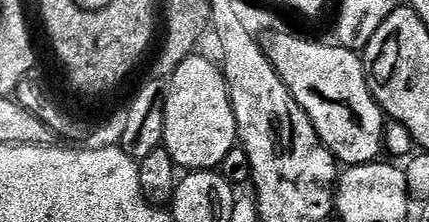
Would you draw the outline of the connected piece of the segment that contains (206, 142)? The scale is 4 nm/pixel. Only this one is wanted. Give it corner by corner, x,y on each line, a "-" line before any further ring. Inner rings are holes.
203,54
185,58
167,84
162,147
167,149
176,166
192,172
218,169
225,162
225,156
236,148
239,138
227,79
223,77
222,67
209,59

